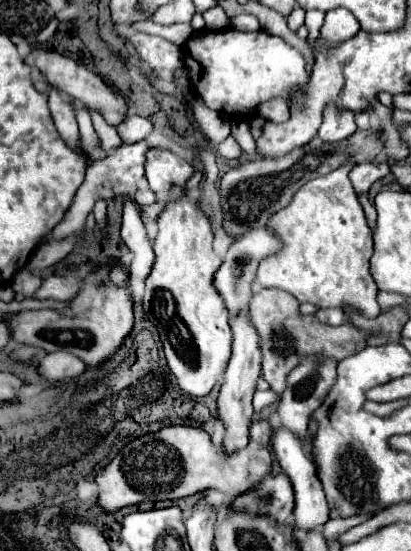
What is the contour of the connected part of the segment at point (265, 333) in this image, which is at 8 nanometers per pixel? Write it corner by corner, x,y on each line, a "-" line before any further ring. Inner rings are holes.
261,289
253,295
249,305
249,321
257,329
259,347
261,347
261,377
271,385
269,389
275,391
279,397
285,391
287,375
303,361
303,357
331,357
341,361
349,355
359,353
365,347
365,333
357,331
346,321
337,327
327,327
313,315
299,313
299,301
281,289

